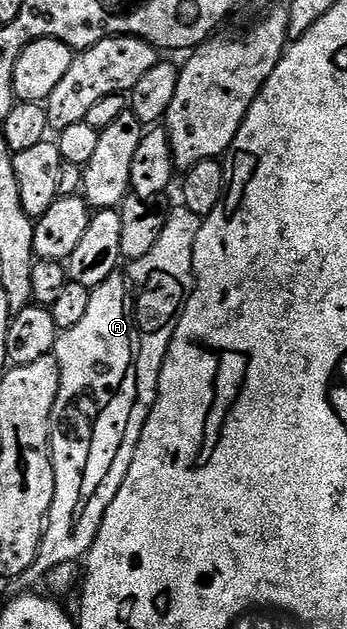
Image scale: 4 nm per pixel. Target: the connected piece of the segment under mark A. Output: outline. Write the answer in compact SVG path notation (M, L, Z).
M177 207L173 213L171 210L162 227L162 235L158 235L158 243L150 255L127 262L91 290L86 316L75 327L65 329L57 336L54 356L60 368L60 386L52 408L50 434L56 486L38 555L22 578L23 584L28 584L28 587L32 587L35 581L43 582L47 572L59 564L87 558L106 515L106 507L110 507L114 495L118 495L118 487L122 487L122 479L126 479L126 471L130 471L142 427L156 402L160 368L172 338L172 330L194 285L192 256L201 220L189 209Z

